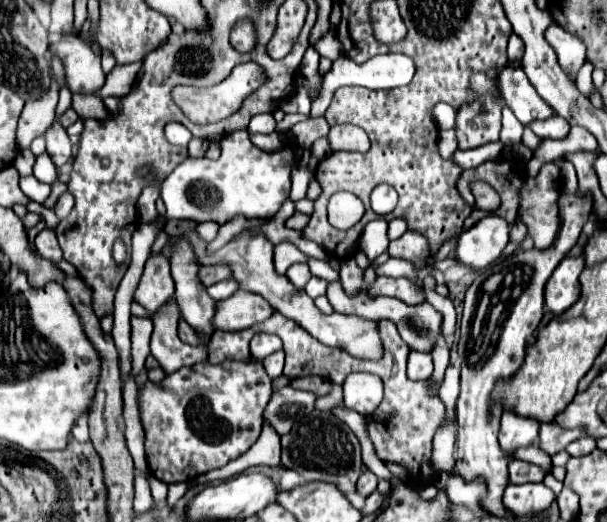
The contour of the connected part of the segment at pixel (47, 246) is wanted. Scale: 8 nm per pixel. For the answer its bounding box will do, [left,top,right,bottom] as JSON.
[34,229,62,261]

